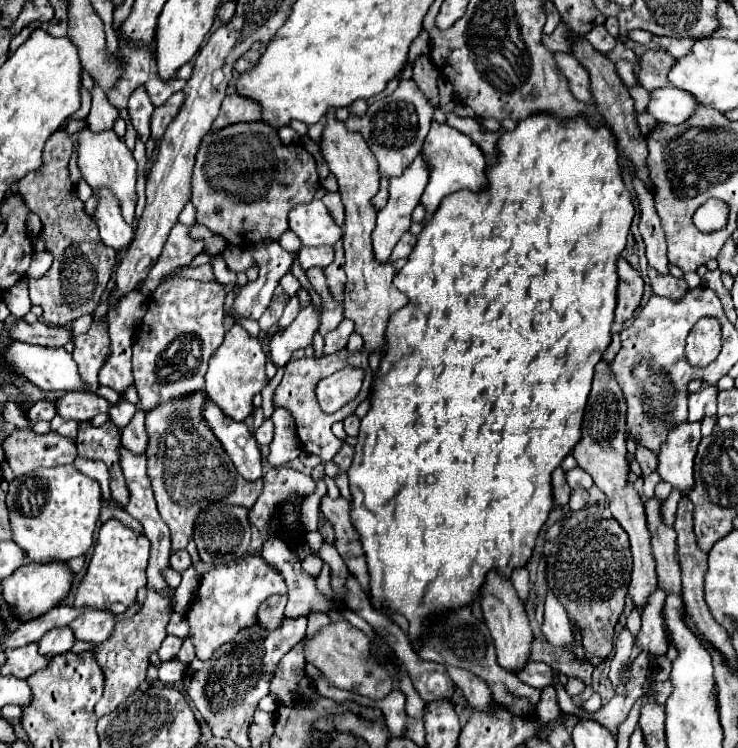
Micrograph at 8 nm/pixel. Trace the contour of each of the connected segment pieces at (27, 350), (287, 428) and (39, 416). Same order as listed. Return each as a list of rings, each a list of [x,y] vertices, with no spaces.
[[[11,343],[3,351],[5,361],[21,373],[25,379],[35,383],[43,391],[83,391],[85,381],[79,375],[79,369],[73,361],[73,357],[65,349],[51,349],[51,347],[37,347],[37,345],[27,345],[27,343]]]
[[[278,407],[272,414],[274,424],[274,437],[269,445],[267,461],[273,467],[285,465],[291,459],[295,459],[301,453],[301,445],[295,433],[295,421],[293,415],[285,408]]]
[[[37,401],[27,411],[27,417],[29,417],[31,423],[35,423],[35,421],[51,421],[55,415],[57,415],[55,401]]]

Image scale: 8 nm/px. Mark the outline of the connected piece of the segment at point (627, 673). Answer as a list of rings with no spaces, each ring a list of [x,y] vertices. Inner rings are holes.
[[[626,628],[623,629],[617,637],[617,651],[615,651],[615,657],[611,661],[611,667],[609,667],[609,681],[613,685],[613,689],[617,689],[619,685],[627,685],[631,683],[631,667],[633,667],[633,659],[631,659],[632,646],[634,638]],[[623,641],[623,645],[621,645]]]

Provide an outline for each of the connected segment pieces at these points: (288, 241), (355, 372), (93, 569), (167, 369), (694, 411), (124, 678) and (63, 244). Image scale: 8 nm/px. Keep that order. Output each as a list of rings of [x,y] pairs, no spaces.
[[[289,229],[281,235],[279,245],[281,245],[285,251],[293,251],[293,253],[297,253],[297,251],[301,249],[301,247],[299,247],[299,237],[295,237],[295,233],[291,233]]]
[[[345,367],[339,373],[333,373],[319,381],[315,395],[323,411],[335,413],[351,399],[357,397],[363,381],[363,371],[357,367]]]
[[[109,519],[103,523],[97,545],[89,563],[89,569],[75,593],[75,607],[91,607],[91,609],[107,609],[111,603],[119,601],[123,605],[131,605],[135,601],[135,593],[139,587],[147,585],[145,569],[149,561],[149,539],[143,533],[133,531],[123,525],[119,519]]]
[[[178,277],[163,282],[149,295],[142,329],[137,329],[133,335],[133,377],[143,411],[153,409],[159,401],[203,389],[207,361],[225,335],[225,297],[224,286],[217,281],[202,282]]]
[[[703,385],[699,393],[689,395],[689,423],[703,421],[705,417],[717,415],[717,387]]]
[[[149,589],[147,599],[143,607],[129,619],[119,621],[115,627],[115,633],[111,635],[111,641],[105,641],[103,645],[97,645],[97,661],[105,671],[105,693],[101,701],[95,705],[97,719],[105,717],[107,713],[113,713],[119,703],[123,703],[131,693],[137,691],[137,687],[145,681],[145,671],[149,667],[149,653],[157,651],[161,641],[165,639],[165,627],[169,623],[171,609],[167,609],[167,599],[159,597],[153,589]]]
[[[67,129],[55,131],[43,151],[43,167],[27,173],[19,181],[19,191],[25,197],[31,213],[41,219],[39,237],[45,241],[45,249],[53,255],[53,265],[37,281],[29,283],[31,305],[41,305],[45,323],[49,325],[69,325],[75,319],[97,309],[103,293],[107,291],[107,281],[113,273],[117,253],[107,249],[99,241],[99,227],[95,217],[85,211],[83,201],[77,195],[77,187],[69,177],[69,157],[73,153],[73,139]]]

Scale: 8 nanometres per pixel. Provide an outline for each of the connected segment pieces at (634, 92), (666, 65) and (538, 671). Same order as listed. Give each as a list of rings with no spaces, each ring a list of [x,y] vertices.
[[[641,85],[629,89],[629,93],[631,93],[631,97],[635,99],[635,111],[637,111],[637,113],[647,113],[647,103],[649,103],[649,97],[651,97],[651,95],[649,95]]]
[[[647,51],[639,61],[637,79],[647,91],[655,91],[659,87],[665,87],[669,83],[667,73],[675,65],[675,57],[671,57],[667,51]]]
[[[529,661],[529,663],[517,673],[519,681],[523,681],[525,685],[531,685],[531,687],[537,687],[537,689],[541,689],[543,685],[551,685],[551,675],[553,675],[551,665],[539,663],[539,661]]]

